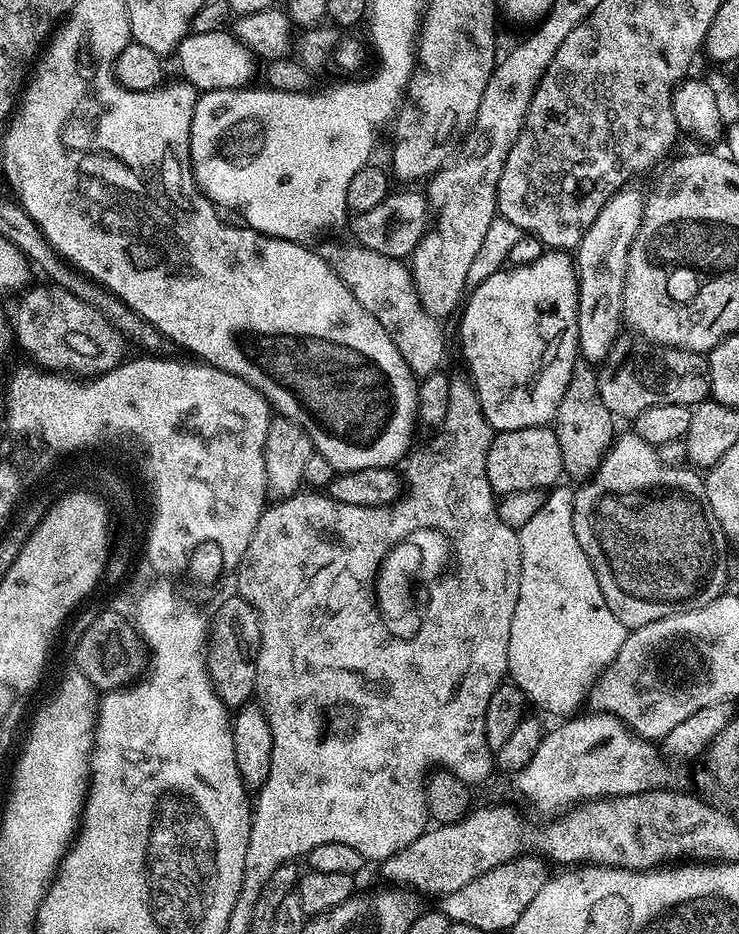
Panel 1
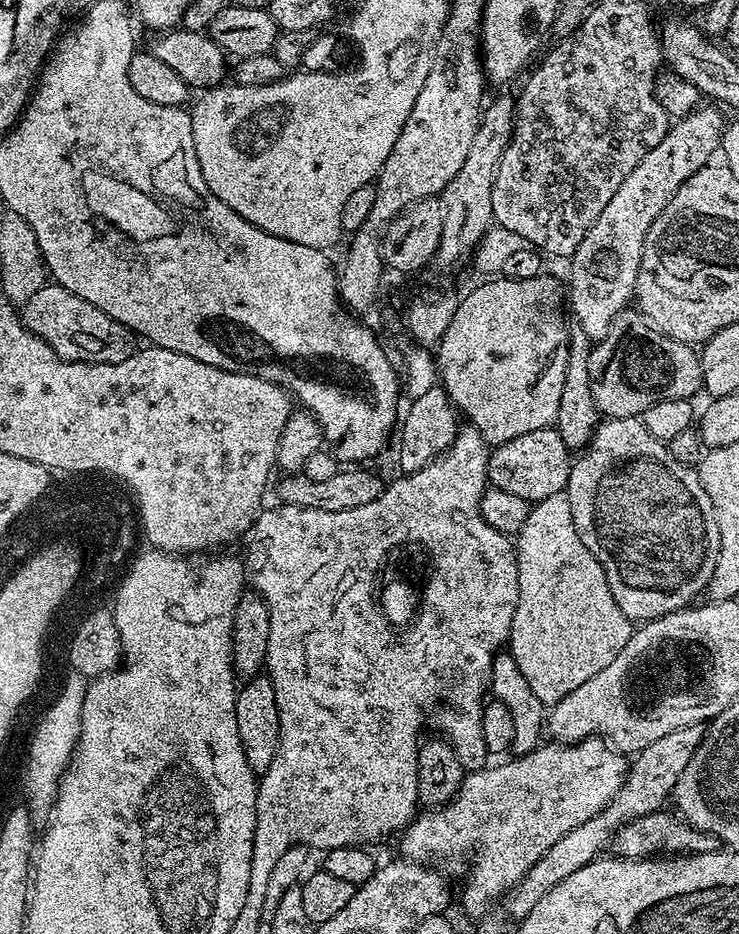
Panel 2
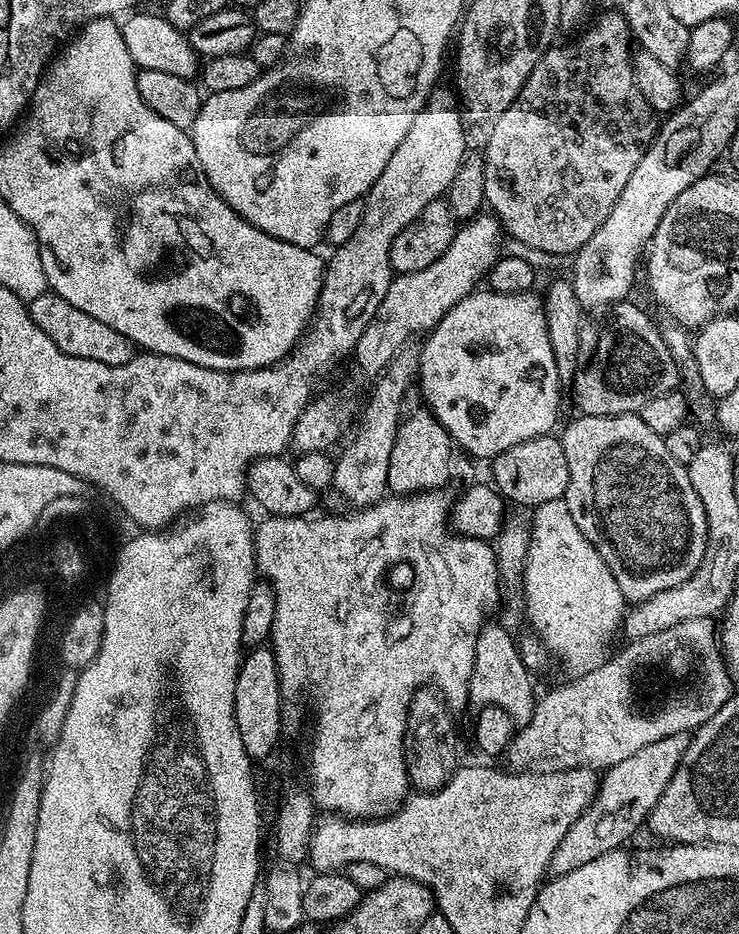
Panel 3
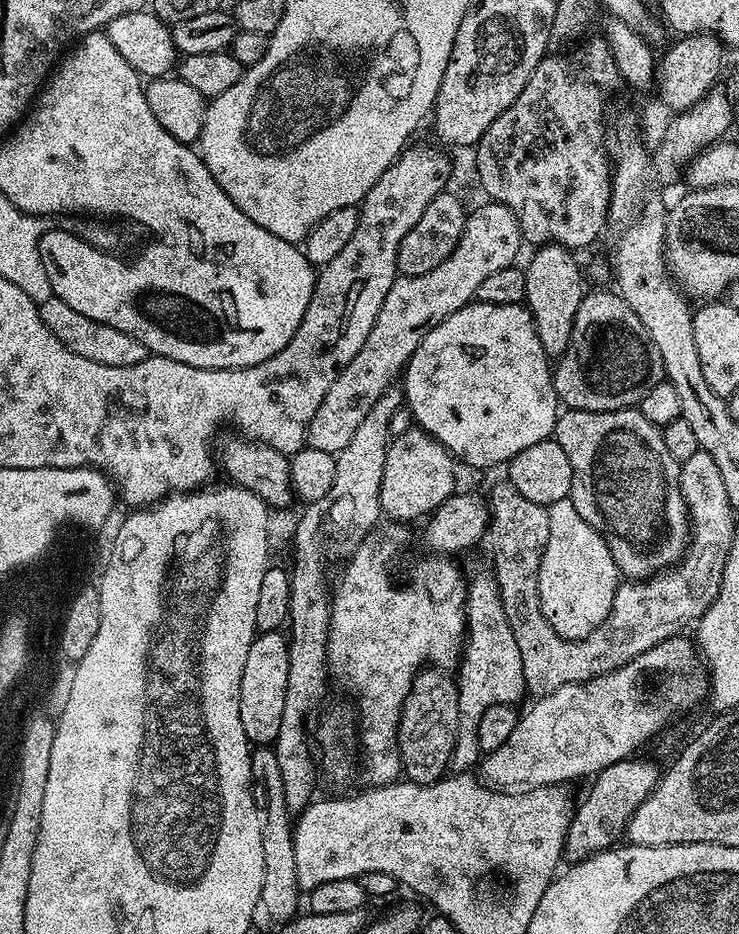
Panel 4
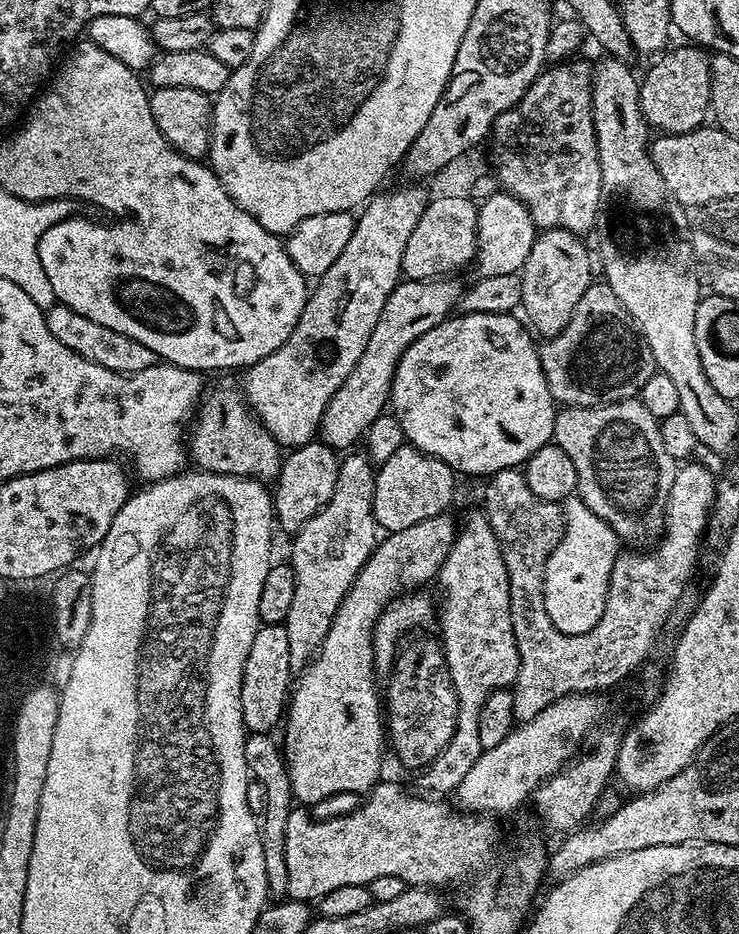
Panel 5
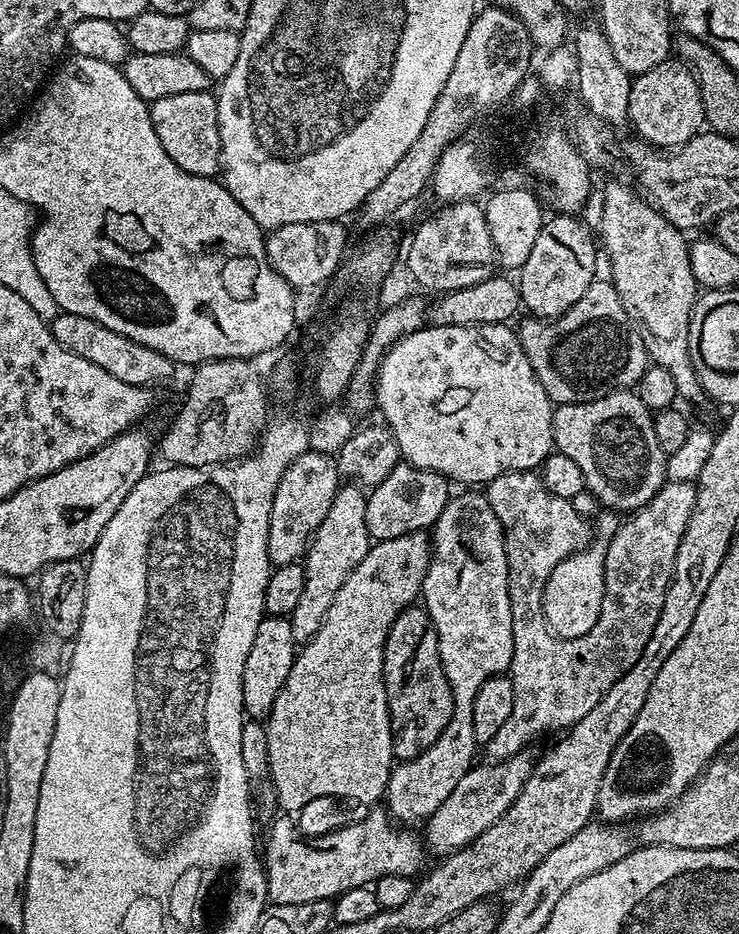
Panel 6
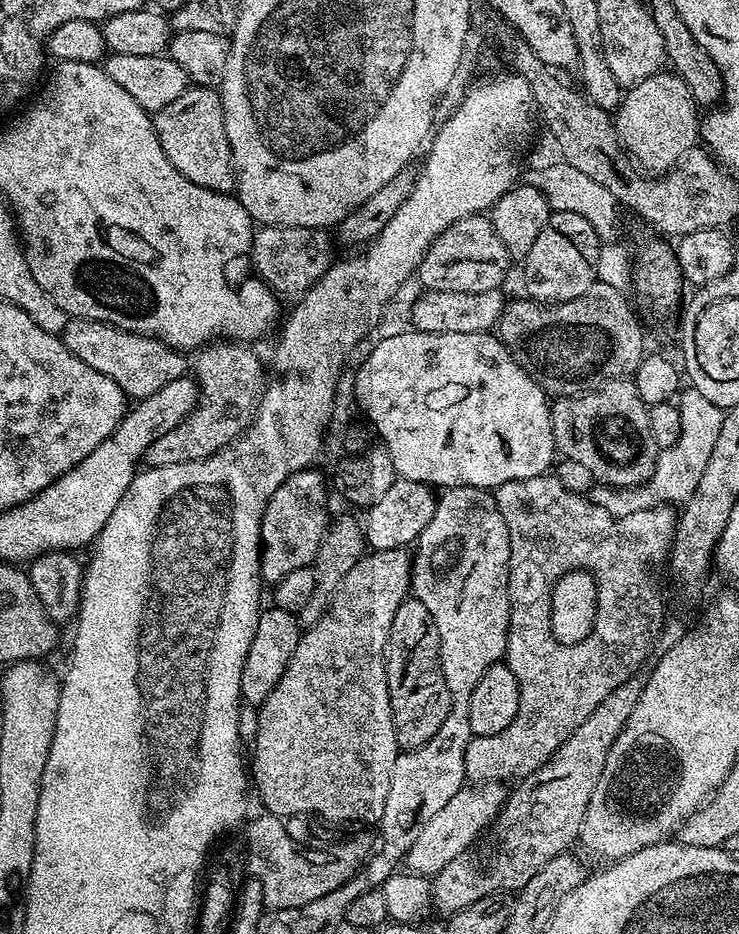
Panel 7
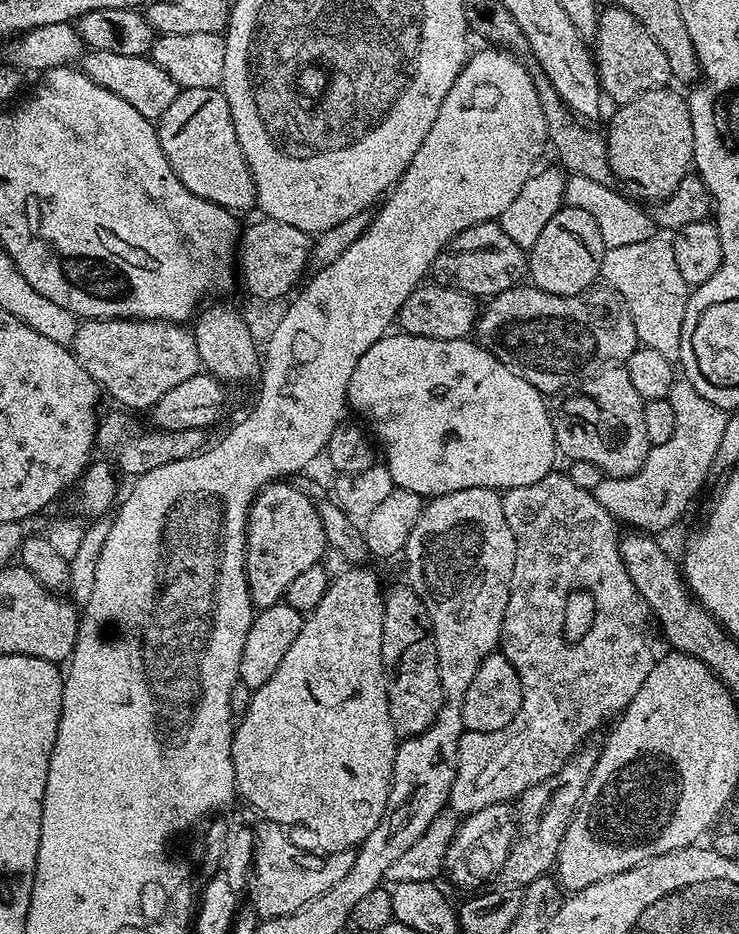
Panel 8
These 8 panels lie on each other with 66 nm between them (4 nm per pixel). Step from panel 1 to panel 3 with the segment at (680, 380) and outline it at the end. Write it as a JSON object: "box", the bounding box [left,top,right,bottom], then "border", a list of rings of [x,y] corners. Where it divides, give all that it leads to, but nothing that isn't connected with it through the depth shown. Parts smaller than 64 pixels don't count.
{"box":[574,299,682,416],"border":[[[631,299],[619,300],[607,309],[608,317],[596,336],[592,357],[574,377],[579,411],[585,416],[639,414],[646,402],[681,387],[682,369],[666,346],[663,331],[632,303]]]}

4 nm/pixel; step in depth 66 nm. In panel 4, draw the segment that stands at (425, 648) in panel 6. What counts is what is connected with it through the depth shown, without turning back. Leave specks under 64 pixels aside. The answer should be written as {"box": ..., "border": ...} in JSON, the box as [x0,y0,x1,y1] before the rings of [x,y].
{"box":[396,666,462,784],"border":[[[425,666],[412,677],[412,685],[400,707],[400,725],[396,731],[396,745],[400,751],[400,767],[403,775],[416,784],[435,784],[443,780],[449,771],[448,763],[452,760],[452,751],[456,748],[456,735],[462,732],[460,727],[460,707],[458,694],[460,689],[457,681],[452,680],[447,671]]]}

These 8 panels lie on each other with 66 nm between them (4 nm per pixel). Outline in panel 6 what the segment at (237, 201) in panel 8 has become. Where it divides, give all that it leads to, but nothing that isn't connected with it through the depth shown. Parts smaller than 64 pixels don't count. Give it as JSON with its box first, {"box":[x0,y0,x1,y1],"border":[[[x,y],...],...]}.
{"box":[150,91,221,177],"border":[[[211,91],[194,94],[170,94],[170,98],[151,101],[150,111],[154,134],[162,142],[162,150],[190,174],[215,177],[221,171],[220,135],[218,134],[218,106]]]}

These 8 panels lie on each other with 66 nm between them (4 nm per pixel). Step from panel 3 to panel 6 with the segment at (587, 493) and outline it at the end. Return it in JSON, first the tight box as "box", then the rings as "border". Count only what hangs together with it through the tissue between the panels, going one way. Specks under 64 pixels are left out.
{"box":[552,390,668,514],"border":[[[617,390],[590,402],[562,404],[553,411],[552,442],[555,451],[566,454],[566,458],[572,459],[578,470],[582,470],[585,489],[596,497],[597,505],[617,514],[632,514],[636,509],[646,507],[666,483],[668,462],[662,446],[658,446],[658,438],[654,438],[652,418],[653,413],[632,390]]]}

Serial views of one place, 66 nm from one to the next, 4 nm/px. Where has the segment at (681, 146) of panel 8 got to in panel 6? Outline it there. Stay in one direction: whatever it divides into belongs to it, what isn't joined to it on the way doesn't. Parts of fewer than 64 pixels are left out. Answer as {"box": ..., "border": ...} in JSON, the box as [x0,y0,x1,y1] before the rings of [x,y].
{"box":[628,58,706,150],"border":[[[669,58],[654,66],[654,70],[635,77],[630,90],[628,124],[643,143],[656,150],[677,148],[696,136],[706,124],[705,107],[691,68],[679,59]]]}

